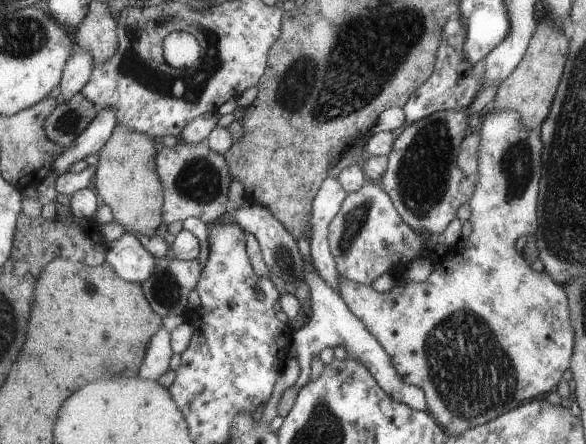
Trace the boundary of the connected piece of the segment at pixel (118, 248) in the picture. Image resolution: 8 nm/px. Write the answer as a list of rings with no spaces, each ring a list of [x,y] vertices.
[[[125,232],[116,240],[106,242],[106,261],[110,266],[116,266],[116,274],[128,282],[141,283],[154,270],[153,256],[142,246],[132,233]]]

